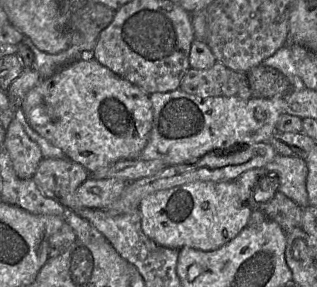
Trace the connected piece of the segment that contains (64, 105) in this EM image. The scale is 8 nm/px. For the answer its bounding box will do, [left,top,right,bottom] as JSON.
[21,56,153,174]

